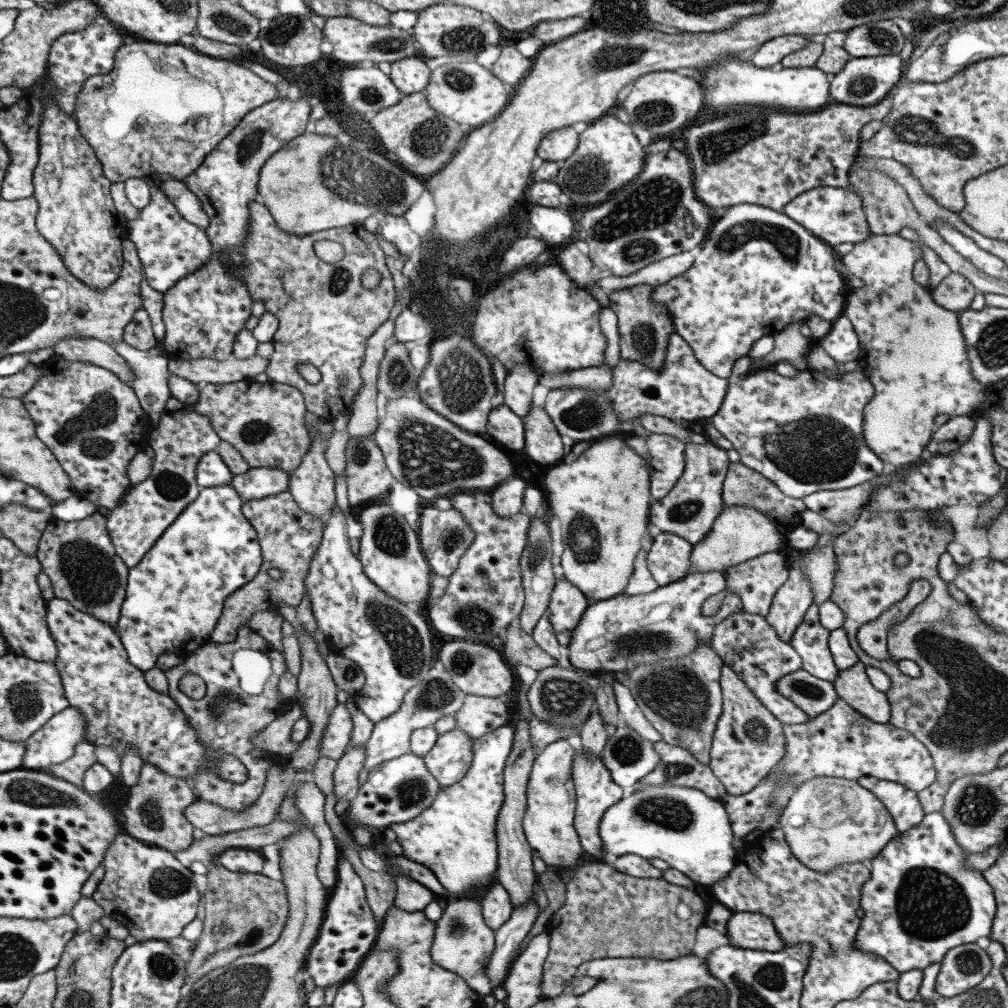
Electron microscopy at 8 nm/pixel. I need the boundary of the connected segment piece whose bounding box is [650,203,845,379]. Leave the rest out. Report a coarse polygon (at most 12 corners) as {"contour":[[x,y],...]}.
{"contour":[[734,204],[652,288],[701,366],[842,314],[827,245]]}

